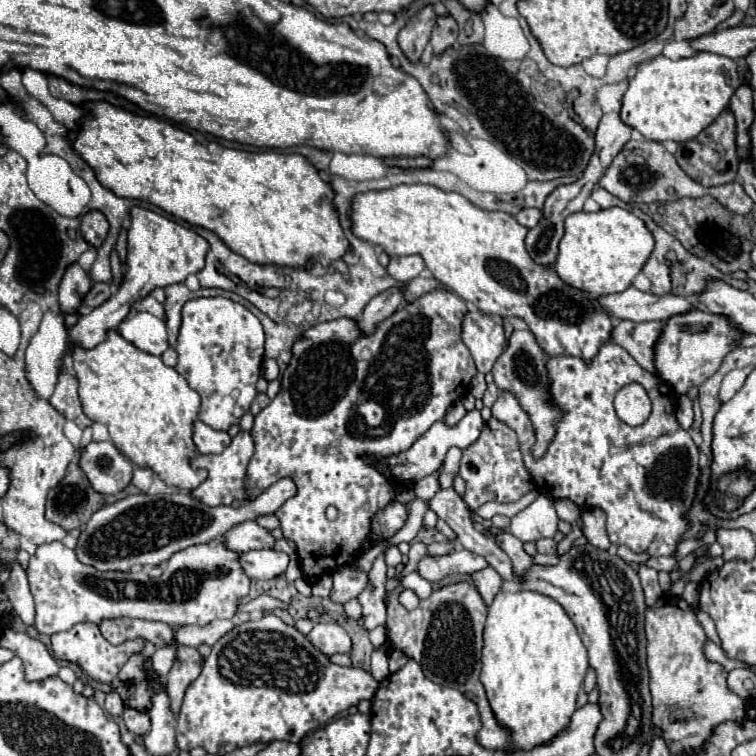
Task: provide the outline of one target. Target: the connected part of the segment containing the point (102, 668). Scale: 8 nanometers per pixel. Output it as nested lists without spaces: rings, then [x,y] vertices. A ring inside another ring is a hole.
[[[79,623],[75,625],[71,631],[65,633],[55,633],[51,637],[51,647],[57,659],[63,661],[73,661],[77,665],[81,665],[81,669],[97,681],[113,681],[119,673],[119,669],[127,663],[127,659],[143,649],[143,639],[133,639],[133,641],[125,641],[121,645],[111,645],[99,631],[99,627],[95,623]]]

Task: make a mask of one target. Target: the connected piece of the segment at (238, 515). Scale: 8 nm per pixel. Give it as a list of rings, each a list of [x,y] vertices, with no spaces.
[[[281,479],[263,491],[255,501],[241,507],[207,507],[195,501],[187,491],[169,495],[127,495],[111,505],[99,509],[79,535],[77,557],[81,563],[93,565],[99,571],[129,571],[135,565],[161,565],[173,553],[183,551],[197,543],[209,543],[215,537],[223,537],[233,525],[251,521],[265,513],[275,513],[289,497],[295,495],[295,483]]]

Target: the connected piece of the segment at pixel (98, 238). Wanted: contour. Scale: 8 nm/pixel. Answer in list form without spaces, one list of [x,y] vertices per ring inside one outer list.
[[[89,211],[81,217],[81,235],[91,247],[99,249],[107,237],[107,231],[109,231],[109,223],[103,213]]]

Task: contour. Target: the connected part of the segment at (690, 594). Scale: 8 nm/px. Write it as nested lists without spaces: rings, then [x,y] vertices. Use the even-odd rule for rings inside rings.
[[[687,583],[681,597],[683,597],[691,607],[697,607],[697,601],[699,601],[699,587],[697,587],[697,583]]]

